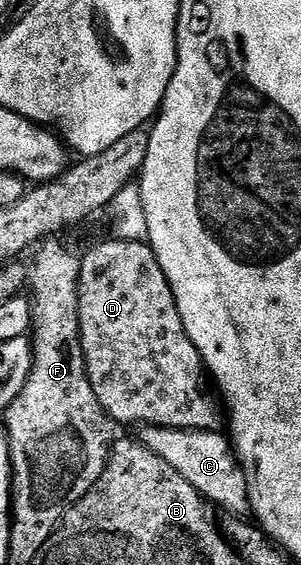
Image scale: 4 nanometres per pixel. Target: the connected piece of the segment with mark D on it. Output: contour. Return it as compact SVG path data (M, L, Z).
M110 241L82 255L79 273L81 344L87 379L93 384L93 392L97 392L101 408L111 417L112 423L119 425L120 422L123 426L222 431L224 411L214 393L211 395L207 390L199 390L205 379L203 357L185 332L181 312L157 256L146 242Z

